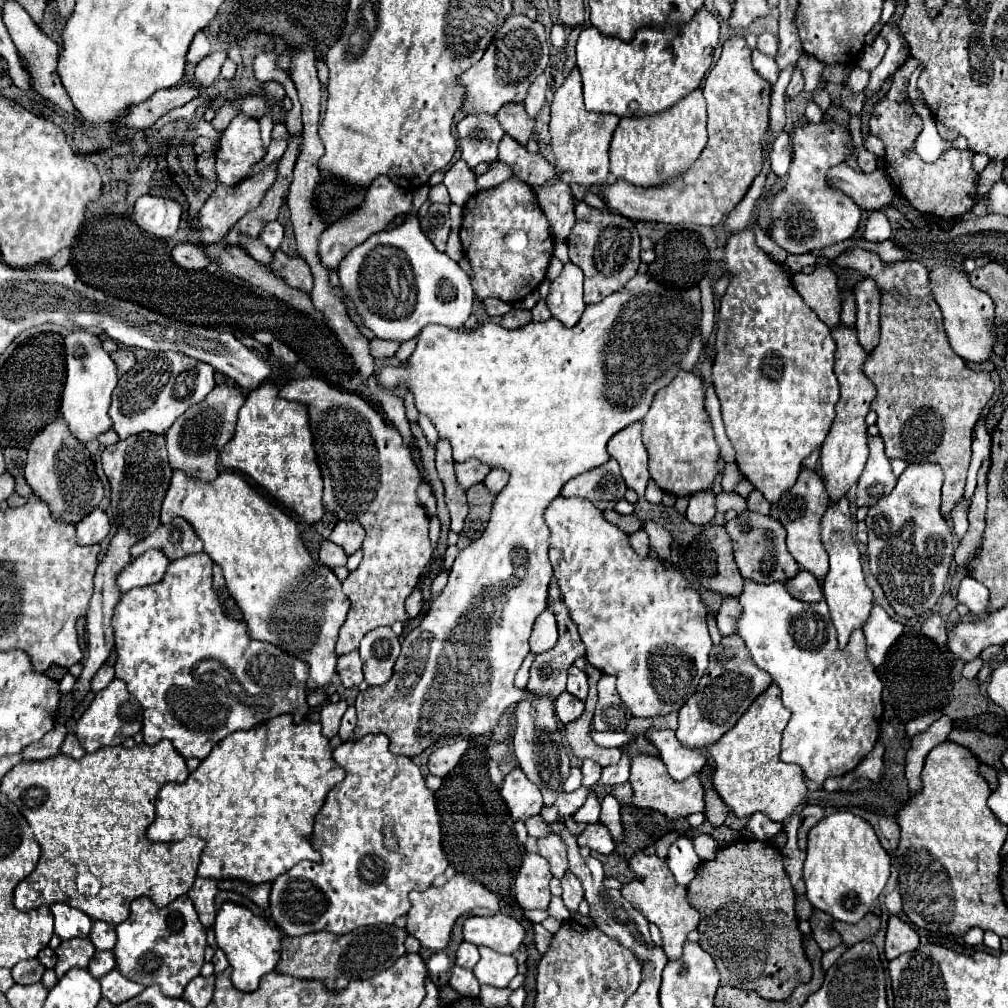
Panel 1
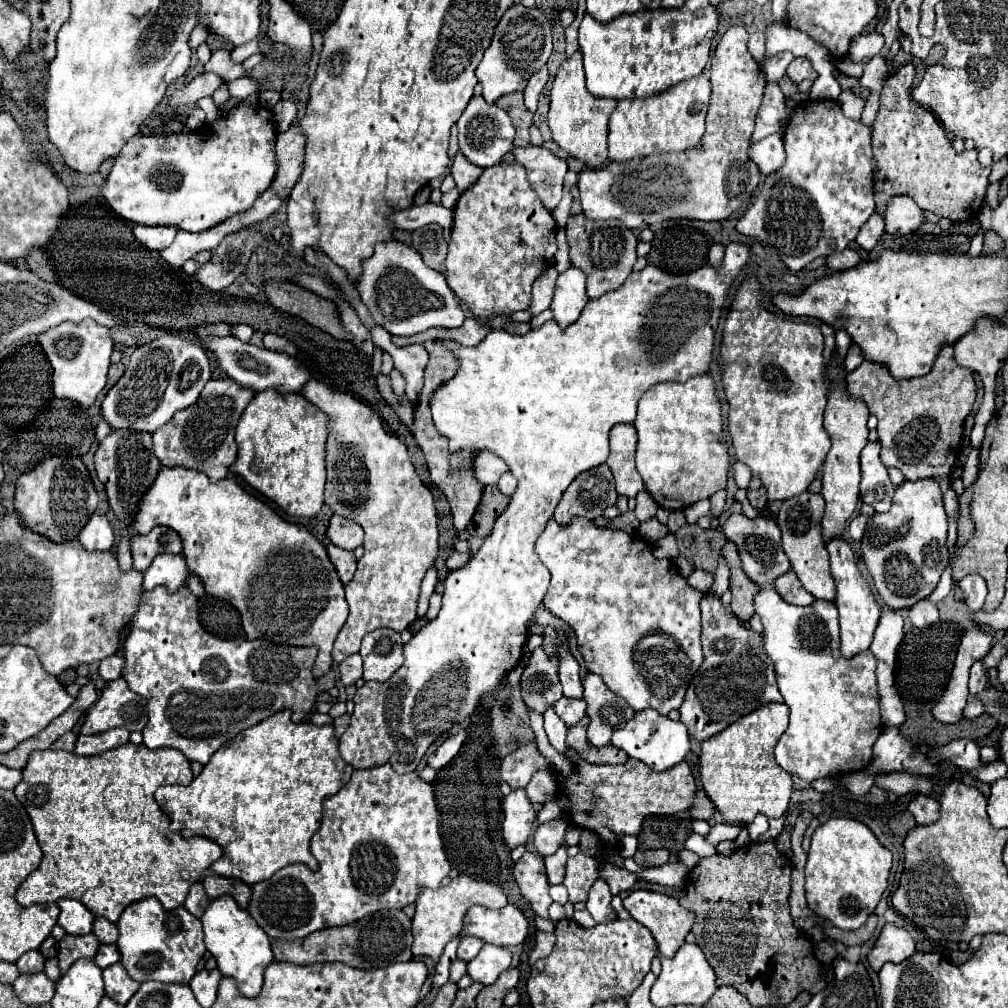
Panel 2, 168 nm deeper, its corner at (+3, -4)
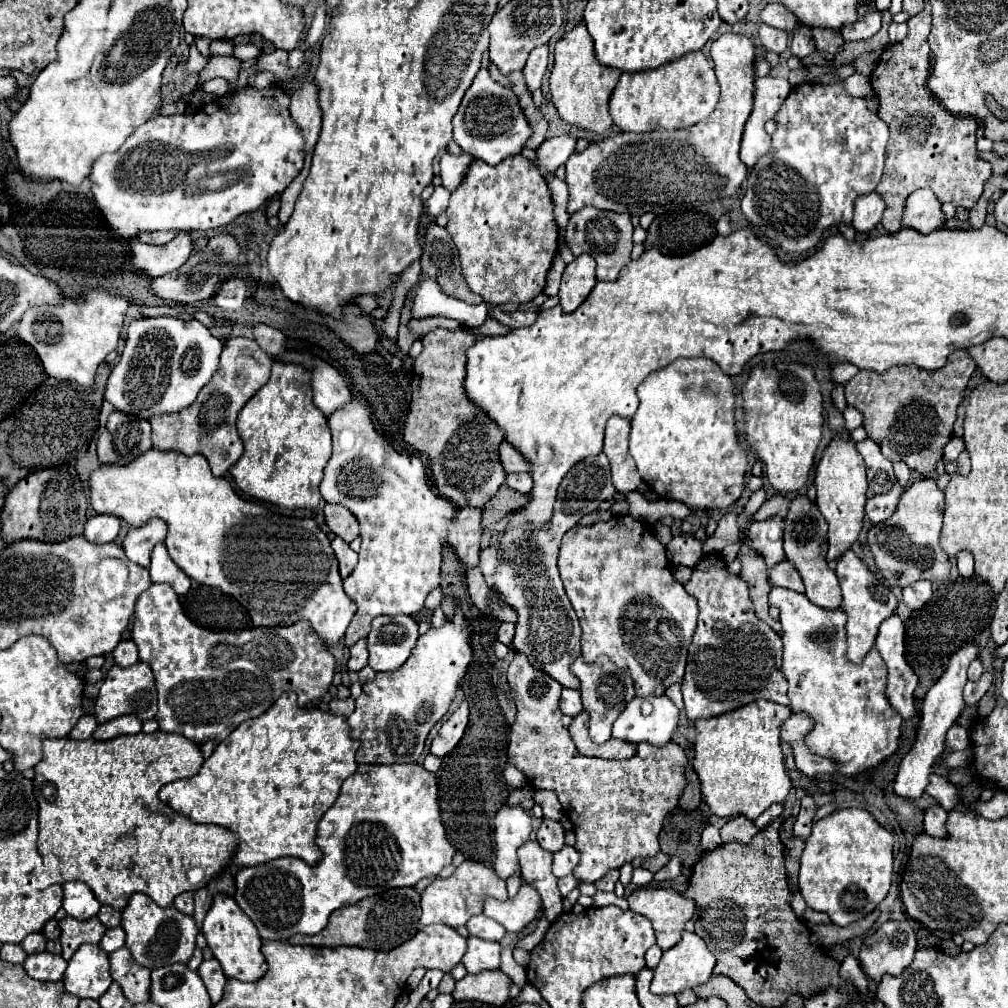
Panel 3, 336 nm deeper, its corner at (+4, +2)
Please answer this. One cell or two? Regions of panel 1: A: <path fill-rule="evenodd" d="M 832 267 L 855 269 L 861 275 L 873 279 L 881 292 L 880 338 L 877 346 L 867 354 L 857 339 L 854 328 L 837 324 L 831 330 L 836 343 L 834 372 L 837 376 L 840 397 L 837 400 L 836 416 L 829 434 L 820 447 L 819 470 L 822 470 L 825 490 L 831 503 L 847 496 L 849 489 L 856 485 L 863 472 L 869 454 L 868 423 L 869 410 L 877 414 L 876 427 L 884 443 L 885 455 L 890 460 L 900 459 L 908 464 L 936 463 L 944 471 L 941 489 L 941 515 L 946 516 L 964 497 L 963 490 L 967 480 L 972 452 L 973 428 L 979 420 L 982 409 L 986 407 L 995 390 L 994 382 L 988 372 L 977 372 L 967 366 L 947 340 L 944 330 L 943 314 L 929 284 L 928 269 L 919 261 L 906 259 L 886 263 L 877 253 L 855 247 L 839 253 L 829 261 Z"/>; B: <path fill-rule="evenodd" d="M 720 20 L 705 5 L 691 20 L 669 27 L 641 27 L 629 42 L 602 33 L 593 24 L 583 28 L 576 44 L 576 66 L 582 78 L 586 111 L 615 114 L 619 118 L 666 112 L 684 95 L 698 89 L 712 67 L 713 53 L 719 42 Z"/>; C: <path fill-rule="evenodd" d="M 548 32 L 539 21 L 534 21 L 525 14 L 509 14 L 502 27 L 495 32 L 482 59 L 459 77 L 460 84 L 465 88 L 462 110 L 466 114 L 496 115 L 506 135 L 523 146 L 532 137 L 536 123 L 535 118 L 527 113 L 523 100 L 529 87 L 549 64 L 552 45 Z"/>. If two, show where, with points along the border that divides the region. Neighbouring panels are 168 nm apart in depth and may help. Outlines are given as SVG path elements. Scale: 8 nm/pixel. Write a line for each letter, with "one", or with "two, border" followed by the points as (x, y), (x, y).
A: two, border (868, 354), (862, 363), (861, 369), (875, 387), (875, 395), (870, 403), (870, 409)
B: one
C: two, border (522, 102), (506, 102), (496, 114)

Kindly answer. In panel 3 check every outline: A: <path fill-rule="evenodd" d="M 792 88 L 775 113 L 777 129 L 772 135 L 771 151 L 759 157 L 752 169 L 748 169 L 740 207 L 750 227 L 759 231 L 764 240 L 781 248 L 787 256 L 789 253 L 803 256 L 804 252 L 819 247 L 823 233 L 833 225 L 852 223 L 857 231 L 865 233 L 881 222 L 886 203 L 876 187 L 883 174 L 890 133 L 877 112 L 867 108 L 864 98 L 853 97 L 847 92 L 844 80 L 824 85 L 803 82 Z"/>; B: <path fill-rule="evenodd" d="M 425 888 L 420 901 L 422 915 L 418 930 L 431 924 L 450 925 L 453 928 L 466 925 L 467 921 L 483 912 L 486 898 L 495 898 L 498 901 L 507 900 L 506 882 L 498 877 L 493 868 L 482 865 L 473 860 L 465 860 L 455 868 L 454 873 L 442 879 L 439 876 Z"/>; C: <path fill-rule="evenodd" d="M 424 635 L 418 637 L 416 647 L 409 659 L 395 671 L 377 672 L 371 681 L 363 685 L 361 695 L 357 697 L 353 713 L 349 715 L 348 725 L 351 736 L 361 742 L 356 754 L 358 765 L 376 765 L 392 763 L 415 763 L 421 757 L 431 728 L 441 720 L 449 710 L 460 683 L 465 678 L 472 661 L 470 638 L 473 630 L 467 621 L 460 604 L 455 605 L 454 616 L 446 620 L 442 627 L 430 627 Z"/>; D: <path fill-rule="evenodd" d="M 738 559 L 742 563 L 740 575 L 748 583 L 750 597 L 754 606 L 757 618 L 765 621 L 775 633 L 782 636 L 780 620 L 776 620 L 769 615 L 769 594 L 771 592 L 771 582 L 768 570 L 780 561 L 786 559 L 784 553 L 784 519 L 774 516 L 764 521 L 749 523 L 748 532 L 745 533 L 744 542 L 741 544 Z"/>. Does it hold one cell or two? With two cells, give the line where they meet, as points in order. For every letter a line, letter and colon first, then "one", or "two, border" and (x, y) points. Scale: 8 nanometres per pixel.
A: two, border (875, 190), (861, 194), (854, 201), (852, 222)
B: one
C: one
D: two, border (744, 542), (758, 553), (769, 568)

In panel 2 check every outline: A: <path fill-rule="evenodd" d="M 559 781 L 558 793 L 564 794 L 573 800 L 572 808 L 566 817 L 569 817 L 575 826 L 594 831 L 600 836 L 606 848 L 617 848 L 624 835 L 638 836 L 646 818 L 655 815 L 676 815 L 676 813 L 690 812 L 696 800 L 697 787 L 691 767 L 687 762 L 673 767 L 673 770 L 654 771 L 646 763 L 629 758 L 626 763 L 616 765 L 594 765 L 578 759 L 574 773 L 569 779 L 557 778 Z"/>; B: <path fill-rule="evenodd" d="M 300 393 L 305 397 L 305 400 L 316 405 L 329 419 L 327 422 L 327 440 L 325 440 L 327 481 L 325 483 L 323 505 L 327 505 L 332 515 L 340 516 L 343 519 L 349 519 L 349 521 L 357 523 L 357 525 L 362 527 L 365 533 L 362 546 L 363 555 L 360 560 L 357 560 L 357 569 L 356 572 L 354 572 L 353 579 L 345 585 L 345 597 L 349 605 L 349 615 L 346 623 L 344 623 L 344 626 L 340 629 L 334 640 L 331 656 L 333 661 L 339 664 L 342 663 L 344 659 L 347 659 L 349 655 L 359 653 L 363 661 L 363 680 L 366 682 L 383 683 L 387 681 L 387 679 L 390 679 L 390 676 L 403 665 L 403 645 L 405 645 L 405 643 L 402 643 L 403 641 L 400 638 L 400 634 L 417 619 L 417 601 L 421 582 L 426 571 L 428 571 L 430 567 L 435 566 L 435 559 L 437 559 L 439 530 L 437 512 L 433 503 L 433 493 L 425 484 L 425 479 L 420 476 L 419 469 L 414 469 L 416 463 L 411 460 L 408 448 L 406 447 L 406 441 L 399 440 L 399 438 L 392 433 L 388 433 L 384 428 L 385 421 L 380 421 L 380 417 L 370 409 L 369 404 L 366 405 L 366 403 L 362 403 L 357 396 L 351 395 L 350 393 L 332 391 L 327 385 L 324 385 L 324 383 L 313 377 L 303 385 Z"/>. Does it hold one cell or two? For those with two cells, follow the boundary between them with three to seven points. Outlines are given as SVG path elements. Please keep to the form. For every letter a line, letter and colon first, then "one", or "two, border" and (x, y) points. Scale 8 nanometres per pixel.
A: one
B: two, border (400, 633), (386, 626), (376, 628), (368, 632), (361, 639), (359, 652)

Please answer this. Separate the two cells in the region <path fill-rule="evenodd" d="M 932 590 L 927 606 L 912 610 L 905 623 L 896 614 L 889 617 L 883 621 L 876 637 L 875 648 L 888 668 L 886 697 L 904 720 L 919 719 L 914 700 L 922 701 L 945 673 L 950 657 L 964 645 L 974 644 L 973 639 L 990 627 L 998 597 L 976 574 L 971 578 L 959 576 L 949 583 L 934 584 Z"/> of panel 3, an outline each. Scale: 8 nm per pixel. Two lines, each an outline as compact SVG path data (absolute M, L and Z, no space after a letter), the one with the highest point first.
M976 574L971 578L959 576L949 583L934 584L932 590L928 605L912 610L911 617L904 623L907 662L918 676L914 698L920 701L945 673L950 657L964 645L974 644L973 639L990 627L998 597L991 586Z
M898 615L883 621L875 648L888 668L887 699L902 719L919 719L914 706L918 676L907 662L905 626Z

